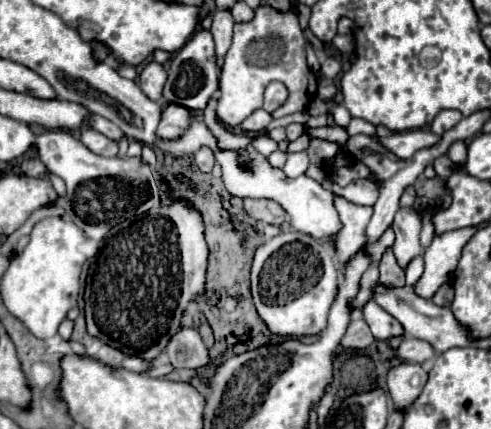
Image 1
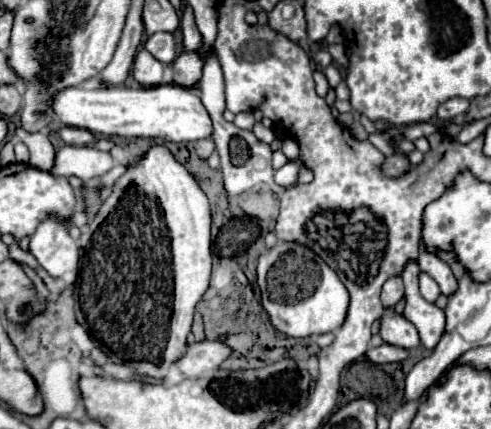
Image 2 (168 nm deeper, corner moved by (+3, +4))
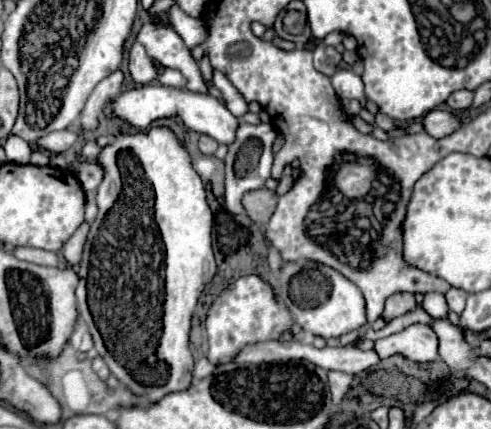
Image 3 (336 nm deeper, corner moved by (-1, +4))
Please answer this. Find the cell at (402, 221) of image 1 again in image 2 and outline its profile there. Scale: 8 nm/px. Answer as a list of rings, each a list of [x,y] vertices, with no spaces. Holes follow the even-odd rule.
[[[409,260],[403,266],[403,274],[401,274],[401,278],[405,282],[405,302],[407,302],[403,316],[409,322],[413,322],[415,328],[419,330],[421,344],[425,348],[433,350],[435,344],[439,342],[439,336],[443,334],[445,314],[441,308],[437,308],[435,304],[421,298],[417,276],[419,276],[417,260]]]

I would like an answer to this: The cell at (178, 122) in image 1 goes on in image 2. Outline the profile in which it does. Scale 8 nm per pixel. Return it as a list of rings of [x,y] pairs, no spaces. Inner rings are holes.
[[[163,84],[155,88],[63,88],[53,94],[51,110],[65,126],[85,128],[105,136],[145,136],[169,142],[197,142],[211,136],[211,120],[199,98],[187,88]]]

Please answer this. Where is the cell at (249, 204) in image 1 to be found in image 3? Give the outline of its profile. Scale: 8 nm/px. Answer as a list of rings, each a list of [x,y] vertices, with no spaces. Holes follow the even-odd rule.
[[[259,188],[243,196],[243,208],[253,222],[265,226],[267,220],[271,218],[271,212],[275,212],[275,200],[277,200],[277,194],[273,190]]]

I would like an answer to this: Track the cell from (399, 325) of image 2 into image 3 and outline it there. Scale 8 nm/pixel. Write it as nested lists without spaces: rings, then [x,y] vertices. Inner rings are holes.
[[[413,324],[399,334],[387,336],[385,340],[377,340],[373,350],[379,354],[381,360],[401,354],[415,362],[431,362],[439,358],[437,346],[439,340],[431,324]]]

